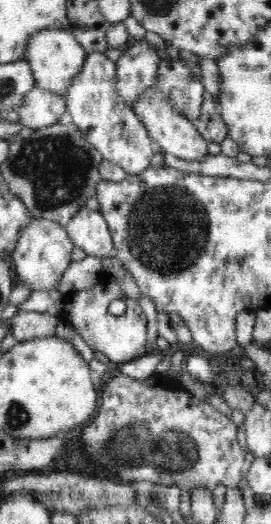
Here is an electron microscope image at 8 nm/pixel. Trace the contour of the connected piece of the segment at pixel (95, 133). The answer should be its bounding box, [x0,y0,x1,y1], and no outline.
[64,52,156,175]

